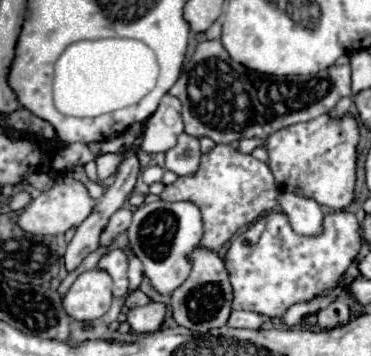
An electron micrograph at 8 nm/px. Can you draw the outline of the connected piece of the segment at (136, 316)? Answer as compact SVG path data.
M148 304L144 308L134 308L128 312L128 322L134 332L154 332L162 324L166 314L164 304Z

